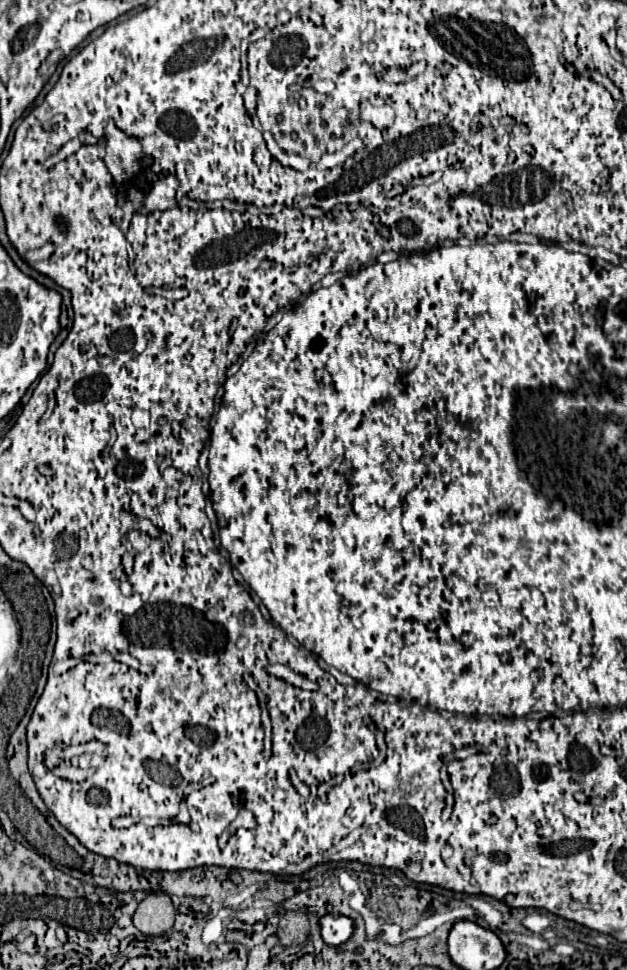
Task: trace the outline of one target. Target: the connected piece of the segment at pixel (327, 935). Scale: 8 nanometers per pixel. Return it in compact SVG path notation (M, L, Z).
M323 915L319 919L321 937L329 947L339 947L353 937L355 923L347 915Z

